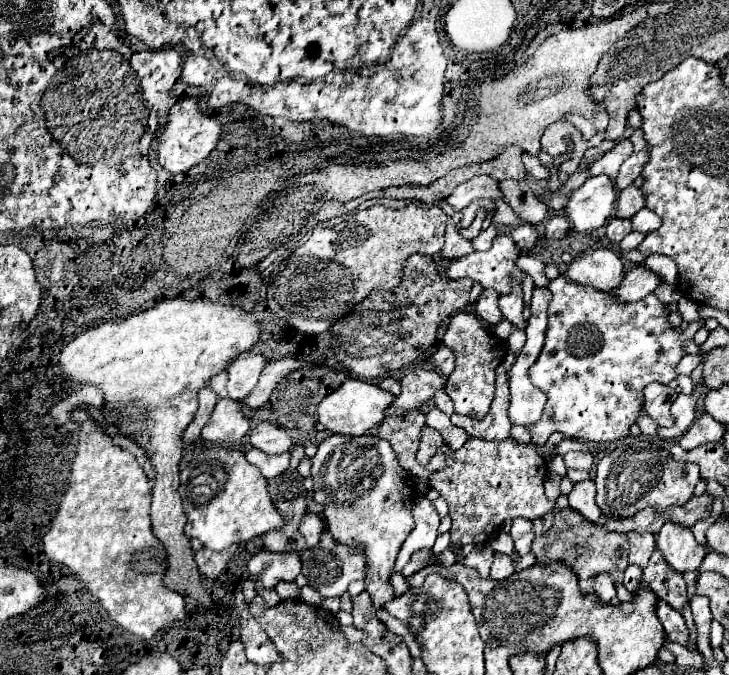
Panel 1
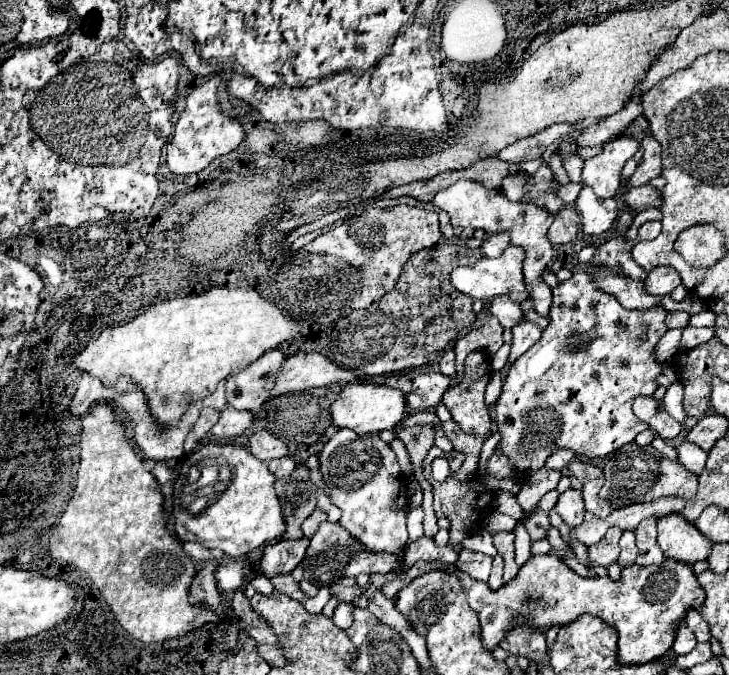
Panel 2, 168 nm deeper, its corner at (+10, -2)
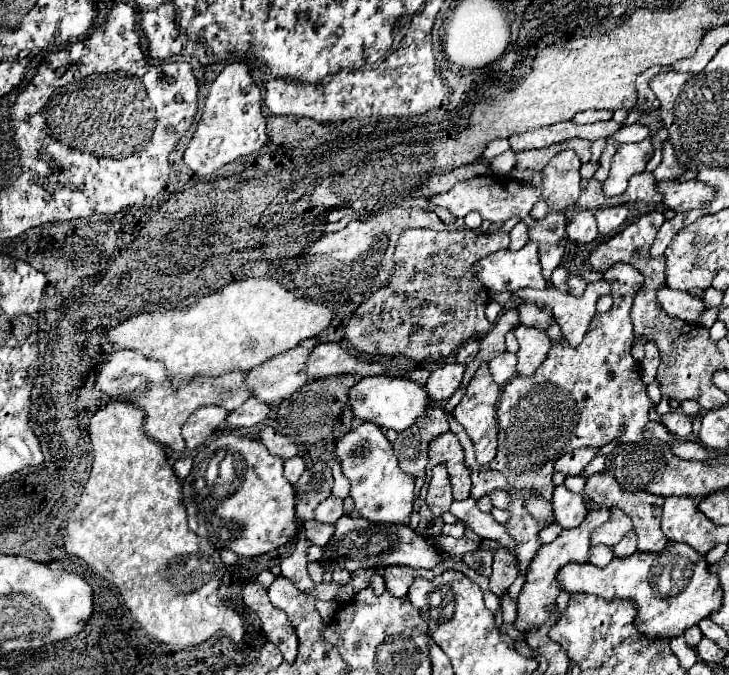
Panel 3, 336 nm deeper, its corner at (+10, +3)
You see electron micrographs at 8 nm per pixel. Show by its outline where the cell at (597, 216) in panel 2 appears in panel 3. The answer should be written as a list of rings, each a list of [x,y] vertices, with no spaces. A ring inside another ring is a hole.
[[[614,206],[614,208],[602,208],[596,212],[596,220],[598,220],[598,232],[600,234],[610,234],[614,230],[618,230],[628,218],[628,208],[626,206]]]

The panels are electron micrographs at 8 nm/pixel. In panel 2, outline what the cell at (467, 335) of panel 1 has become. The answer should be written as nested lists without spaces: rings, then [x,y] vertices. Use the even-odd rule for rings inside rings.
[[[474,351],[464,361],[464,377],[462,377],[462,381],[458,385],[454,385],[454,387],[448,387],[444,397],[442,397],[442,403],[452,413],[452,419],[462,427],[464,433],[484,435],[484,437],[488,437],[492,433],[490,413],[488,413],[486,405],[484,405],[484,389],[486,389],[488,379],[490,379],[490,357],[484,351]]]

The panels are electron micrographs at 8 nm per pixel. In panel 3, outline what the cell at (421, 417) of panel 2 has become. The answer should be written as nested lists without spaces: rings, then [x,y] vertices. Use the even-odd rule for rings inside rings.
[[[430,408],[428,416],[418,420],[414,428],[400,432],[394,446],[400,468],[416,478],[424,478],[424,468],[428,464],[428,446],[438,436],[450,430],[446,414],[442,408]]]

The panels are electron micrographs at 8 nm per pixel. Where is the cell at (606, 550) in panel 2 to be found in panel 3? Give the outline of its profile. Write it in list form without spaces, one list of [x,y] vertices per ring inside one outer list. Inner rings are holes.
[[[610,508],[610,518],[606,524],[598,526],[592,536],[590,536],[590,544],[606,544],[606,546],[614,546],[618,544],[628,532],[632,530],[632,520],[620,510],[620,508]]]

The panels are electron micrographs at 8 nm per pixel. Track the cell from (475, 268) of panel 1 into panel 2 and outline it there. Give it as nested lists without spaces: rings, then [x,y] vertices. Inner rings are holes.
[[[510,245],[496,259],[482,257],[482,261],[478,261],[472,267],[458,267],[458,269],[454,269],[454,273],[450,273],[450,283],[458,291],[462,291],[462,293],[466,293],[466,295],[470,295],[474,299],[490,299],[490,297],[506,295],[512,301],[520,303],[520,301],[526,299],[524,277],[522,277],[522,257],[524,257],[522,249]]]

